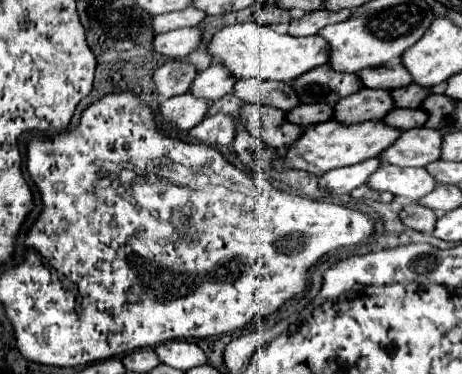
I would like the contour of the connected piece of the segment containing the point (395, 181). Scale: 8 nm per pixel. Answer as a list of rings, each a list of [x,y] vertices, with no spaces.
[[[380,166],[370,178],[366,186],[378,192],[390,192],[394,196],[406,196],[418,202],[430,190],[434,190],[436,180],[424,168],[398,168],[398,166]]]

